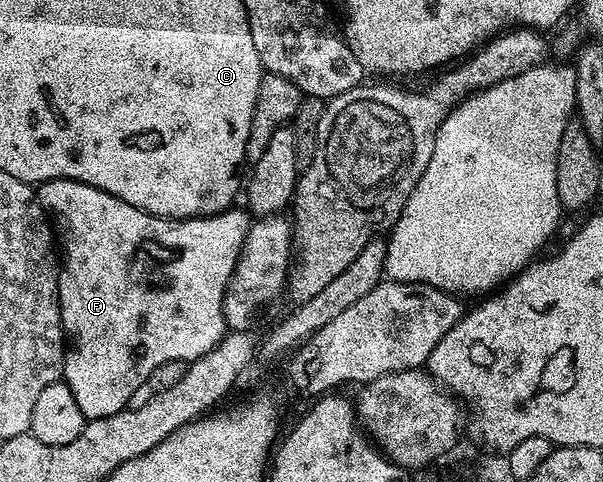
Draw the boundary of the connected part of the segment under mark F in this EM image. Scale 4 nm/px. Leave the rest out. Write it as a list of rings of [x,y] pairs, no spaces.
[[[50,180],[38,185],[37,195],[39,204],[47,213],[54,235],[57,237],[58,247],[61,249],[61,267],[59,269],[59,309],[65,337],[65,351],[63,353],[62,383],[73,390],[73,399],[81,409],[84,421],[96,420],[122,412],[127,407],[129,398],[137,386],[147,383],[149,374],[161,362],[186,360],[188,362],[209,354],[215,345],[227,335],[229,329],[227,319],[223,313],[223,299],[227,283],[235,264],[239,261],[243,239],[251,229],[252,217],[242,207],[232,206],[225,212],[215,216],[199,216],[196,220],[166,220],[164,216],[150,216],[145,210],[137,210],[137,206],[129,206],[129,202],[121,202],[121,198],[113,198],[113,194],[105,194],[93,186],[85,186],[81,182],[72,180]]]

